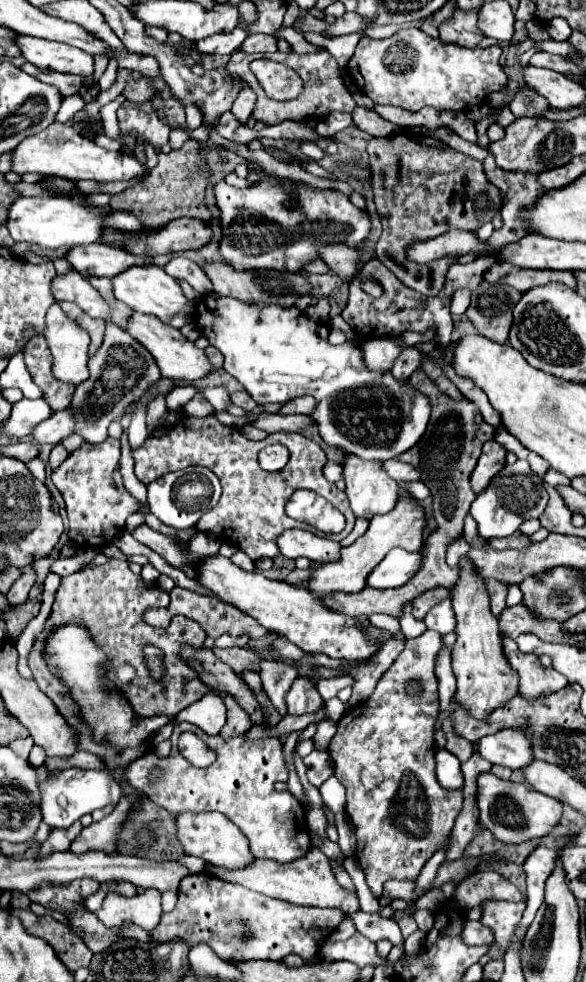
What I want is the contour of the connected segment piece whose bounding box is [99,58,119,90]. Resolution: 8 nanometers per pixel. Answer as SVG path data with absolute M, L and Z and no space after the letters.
M113 58L111 62L109 62L109 66L107 66L107 70L103 72L103 76L99 78L99 88L101 90L109 90L113 84L115 84L115 72L117 72L117 66L119 66L119 60L117 58Z

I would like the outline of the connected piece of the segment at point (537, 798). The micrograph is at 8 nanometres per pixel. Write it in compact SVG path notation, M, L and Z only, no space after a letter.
M483 772L477 776L477 802L479 802L483 826L489 828L495 834L495 838L509 844L545 836L561 820L559 800L549 798L525 784L501 780L491 772Z

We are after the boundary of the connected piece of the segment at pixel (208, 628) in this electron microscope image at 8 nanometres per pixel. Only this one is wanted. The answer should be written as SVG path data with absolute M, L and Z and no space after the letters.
M175 586L169 592L169 596L171 596L171 604L167 608L169 614L171 616L181 614L185 618L195 620L207 632L207 636L211 636L211 638L219 638L221 634L231 634L231 636L247 634L249 640L261 640L261 638L269 636L269 630L265 630L255 618L249 618L249 614L241 614L241 610L217 600L215 596L203 596L203 594L197 594L193 590L187 590L187 588L181 588L181 586Z

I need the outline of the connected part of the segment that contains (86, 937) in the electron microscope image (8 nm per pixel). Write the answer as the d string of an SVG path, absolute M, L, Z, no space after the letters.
M81 878L81 880L77 880L77 886L67 884L67 886L55 886L55 888L37 888L37 890L31 890L27 896L29 896L31 902L41 904L43 908L47 908L47 910L51 910L51 912L63 914L63 916L67 918L69 930L71 930L73 934L81 936L83 942L87 944L87 948L89 948L93 954L99 954L99 952L107 950L113 942L121 940L123 928L127 928L127 926L131 926L131 924L127 922L127 924L123 924L121 928L107 928L107 926L103 926L103 924L99 922L99 918L97 918L93 912L89 912L89 910L85 908L85 900L87 900L91 894L95 894L97 890L99 890L99 884L97 884L95 880Z

